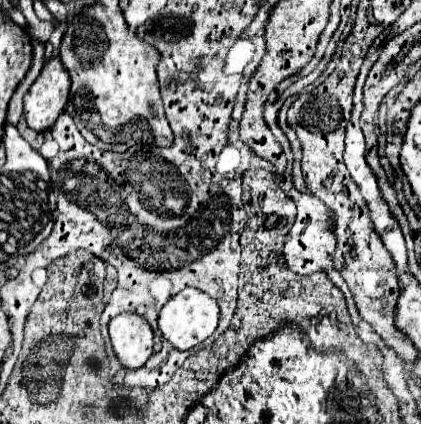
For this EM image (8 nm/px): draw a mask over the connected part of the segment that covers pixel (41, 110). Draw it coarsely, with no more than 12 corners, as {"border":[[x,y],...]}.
{"border":[[50,59],[24,97],[30,129],[52,129],[64,111],[70,77]]}

